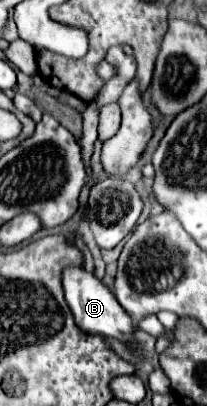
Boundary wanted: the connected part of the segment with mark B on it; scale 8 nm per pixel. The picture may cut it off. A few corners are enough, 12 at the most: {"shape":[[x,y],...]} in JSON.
{"shape":[[78,268],[62,274],[76,324],[138,348],[114,294]]}

